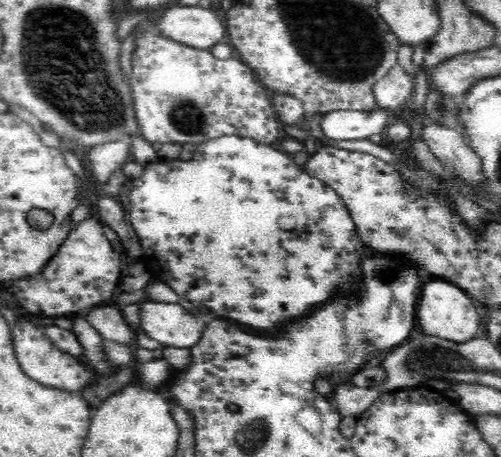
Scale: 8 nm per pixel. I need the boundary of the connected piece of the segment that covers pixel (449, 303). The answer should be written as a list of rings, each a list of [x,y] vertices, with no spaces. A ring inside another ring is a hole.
[[[432,281],[423,286],[424,297],[420,301],[420,309],[417,309],[416,317],[420,319],[424,333],[462,343],[470,341],[480,331],[480,317],[474,300],[470,299],[470,296],[466,295],[460,287],[443,281]]]

